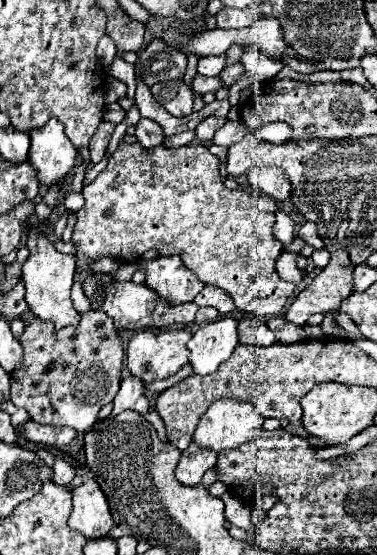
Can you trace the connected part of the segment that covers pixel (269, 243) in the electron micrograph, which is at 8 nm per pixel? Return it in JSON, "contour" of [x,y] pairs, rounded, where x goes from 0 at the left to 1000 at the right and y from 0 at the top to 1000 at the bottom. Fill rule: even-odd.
{"contour":[[[324,254],[324,258],[313,261],[308,276],[292,283],[281,305],[276,305],[239,333],[228,333],[228,337],[218,341],[218,351],[223,351],[223,359],[228,359],[228,369],[223,369],[212,380],[202,380],[207,398],[202,398],[202,405],[196,405],[196,423],[191,423],[191,434],[202,438],[202,463],[207,463],[202,485],[207,485],[207,488],[239,485],[239,467],[255,467],[255,463],[271,463],[271,459],[308,463],[313,470],[329,470],[329,474],[361,474],[361,470],[377,463],[382,452],[414,449],[424,459],[477,459],[483,470],[488,470],[488,477],[493,477],[504,488],[515,488],[515,492],[525,495],[531,506],[541,506],[546,514],[578,514],[578,517],[589,517],[594,524],[605,524],[610,535],[615,535],[621,546],[626,546],[626,557],[637,557],[637,560],[668,560],[668,564],[695,568],[695,571],[700,571],[700,568],[732,568],[732,564],[743,564],[743,560],[753,557],[759,542],[769,539],[769,532],[780,528],[785,514],[769,514],[769,510],[748,506],[748,503],[737,499],[737,492],[732,492],[732,481],[727,481],[737,459],[748,456],[748,438],[727,427],[727,398],[732,398],[732,391],[727,391],[727,384],[695,380],[695,377],[684,373],[679,359],[674,359],[663,348],[637,344],[637,341],[599,341],[594,323],[589,323],[589,315],[584,315],[584,308],[578,308],[578,294],[584,294],[584,286],[578,286],[573,279],[562,279],[562,276],[557,276],[546,265],[536,265],[536,261],[493,261],[493,265],[472,265],[472,268],[451,268],[451,265],[424,261],[424,265],[408,265],[408,268],[382,268],[371,258],[350,258],[350,261],[345,261],[345,258],[329,258],[329,254]]]}

